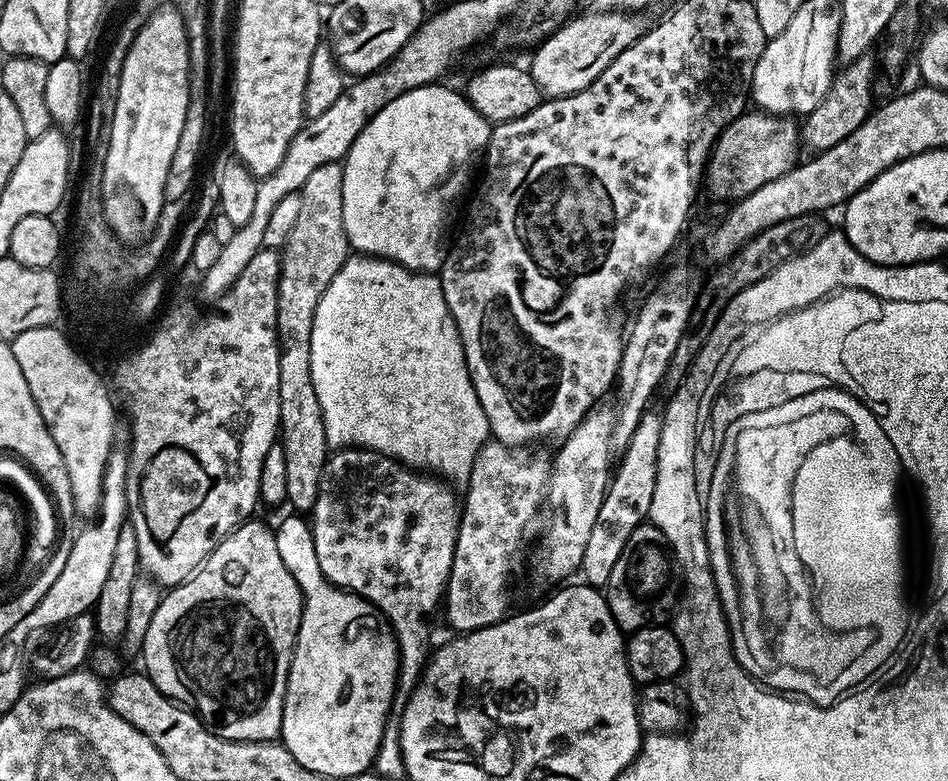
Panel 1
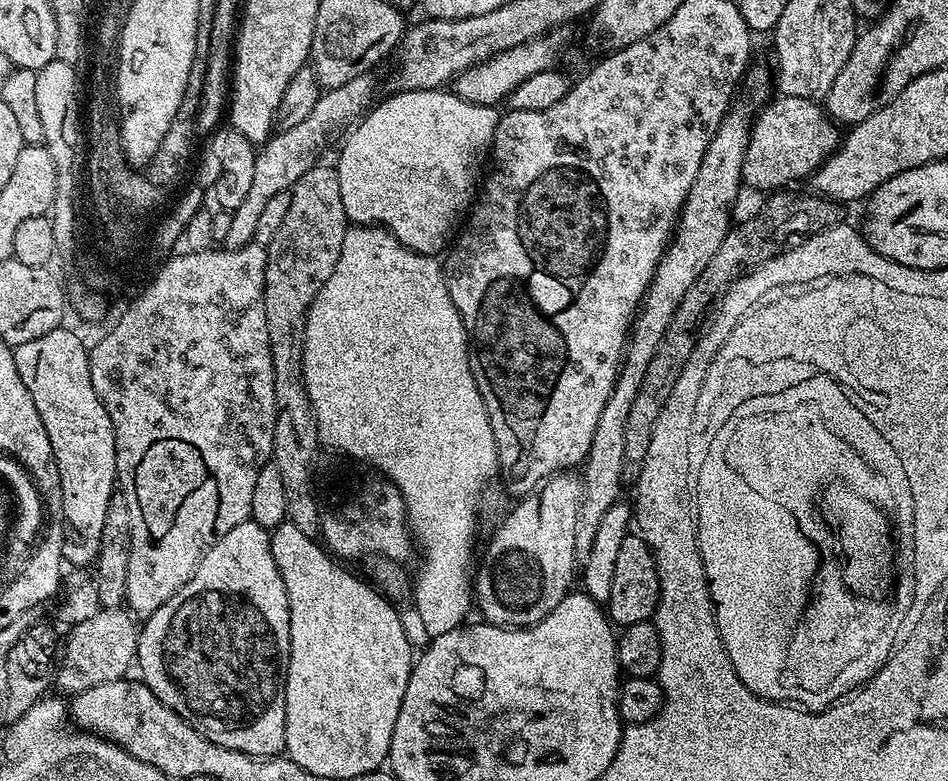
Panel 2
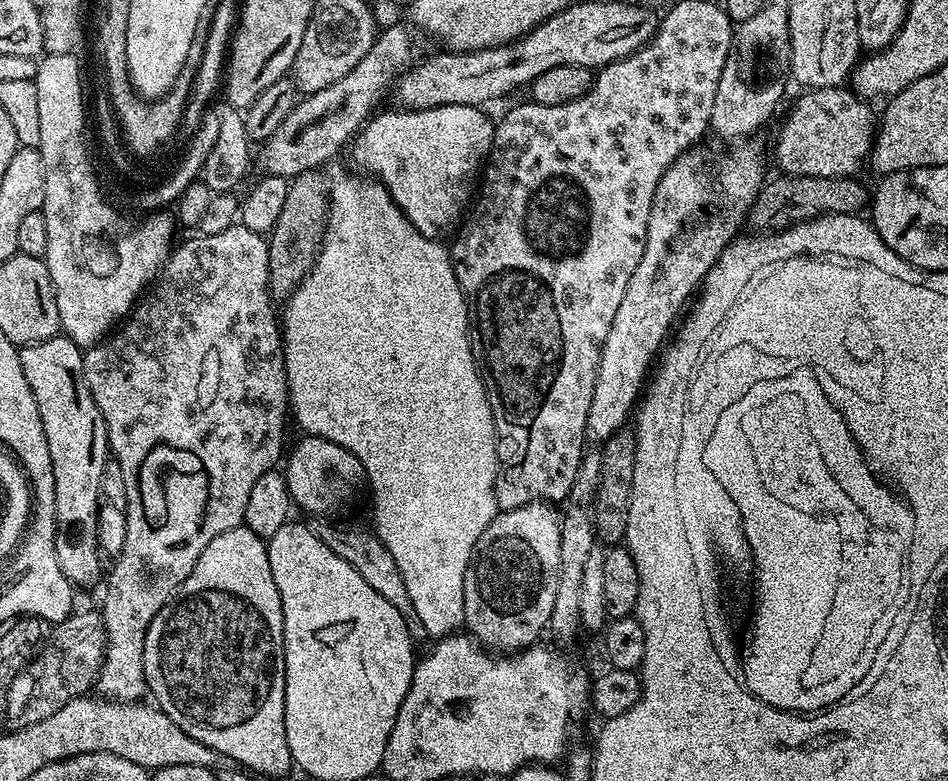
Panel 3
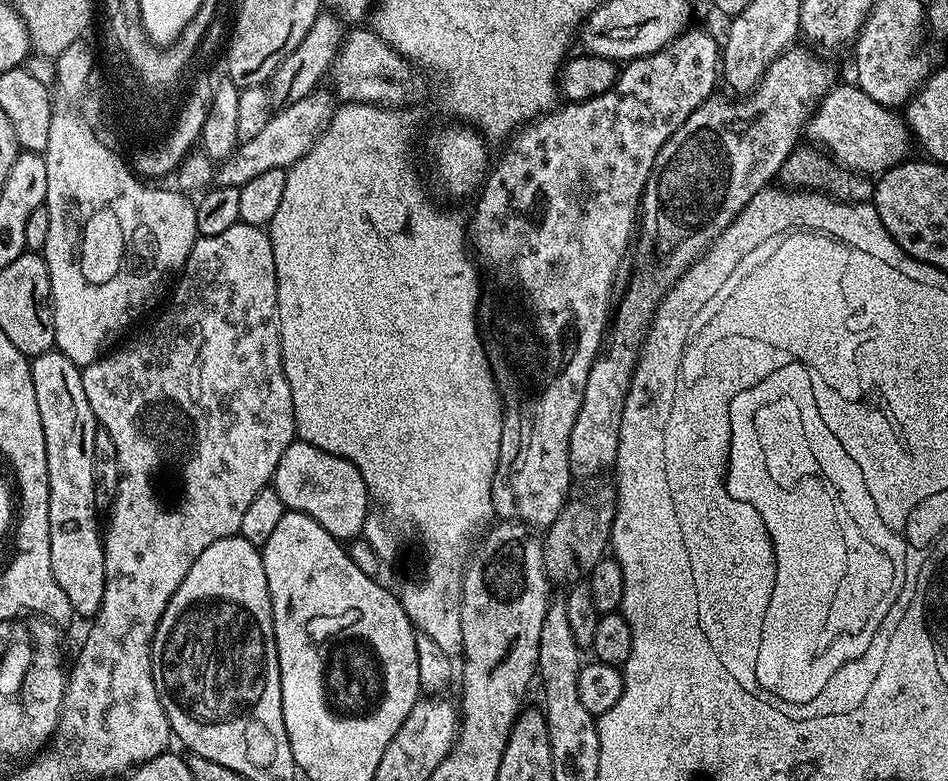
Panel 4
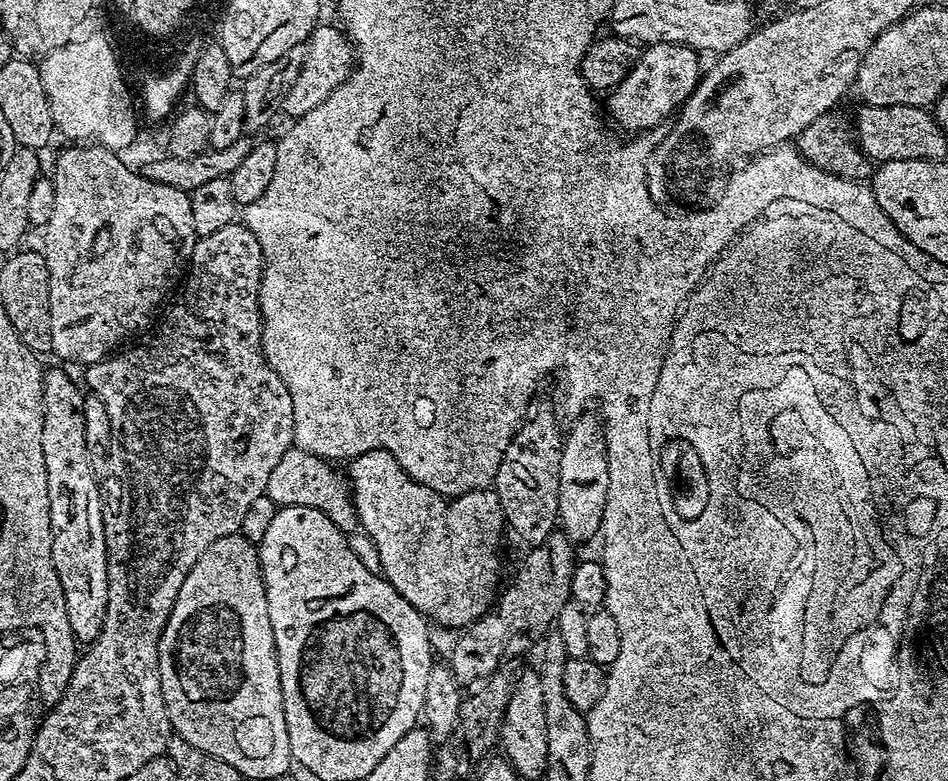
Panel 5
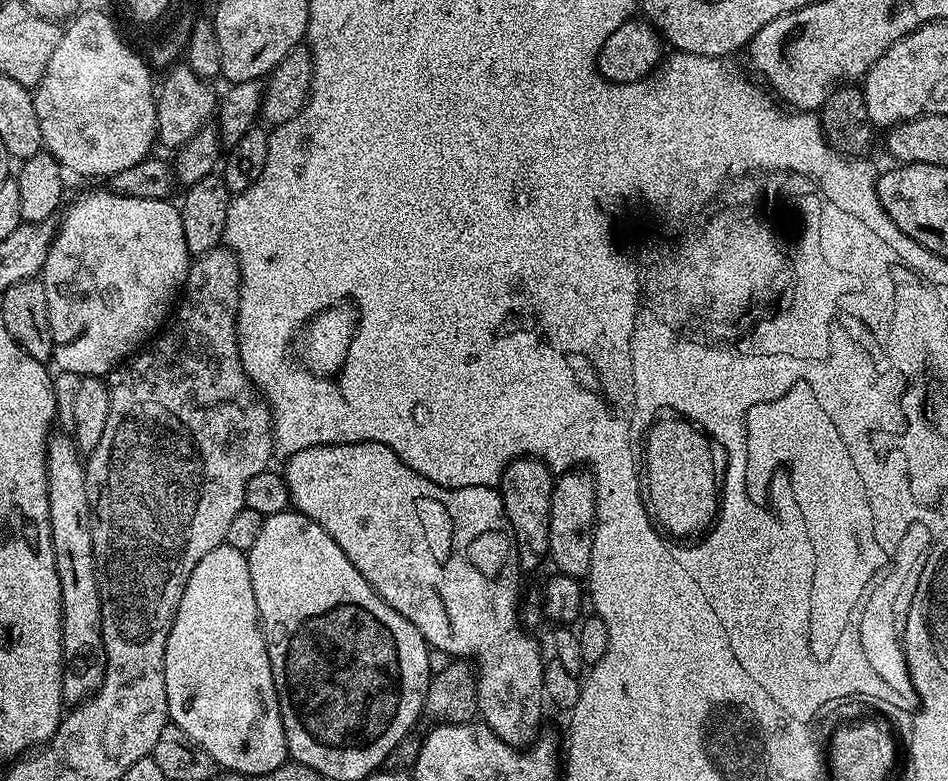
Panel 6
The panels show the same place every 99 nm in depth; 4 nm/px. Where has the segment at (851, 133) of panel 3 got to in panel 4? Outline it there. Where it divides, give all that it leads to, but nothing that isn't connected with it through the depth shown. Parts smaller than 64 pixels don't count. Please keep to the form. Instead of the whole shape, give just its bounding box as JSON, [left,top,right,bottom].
[806,82,914,174]

